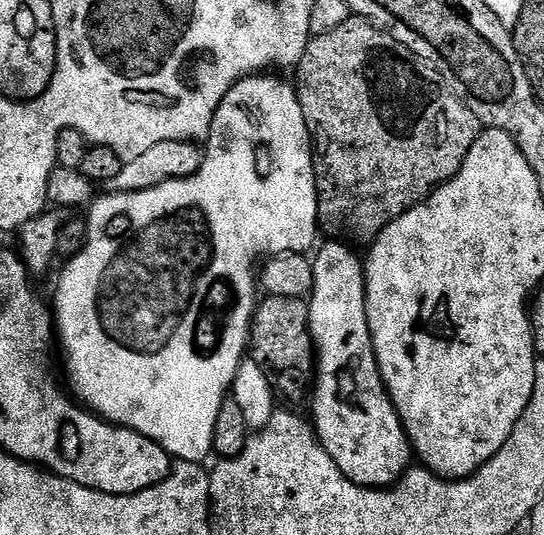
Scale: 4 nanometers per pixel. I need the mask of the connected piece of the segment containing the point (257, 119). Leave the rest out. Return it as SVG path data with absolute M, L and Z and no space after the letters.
M250 75L245 80L238 83L235 87L231 87L231 91L227 91L227 95L223 99L223 103L219 103L219 107L215 111L215 119L209 128L209 136L203 145L203 156L201 166L195 175L190 177L180 177L174 181L164 181L159 183L159 187L151 187L147 191L135 191L134 193L119 193L109 191L106 197L101 197L89 209L89 221L87 220L87 228L85 231L85 246L83 251L79 251L79 255L68 258L64 262L65 270L61 273L61 282L57 285L57 309L55 305L55 333L59 338L59 345L65 348L65 361L69 364L69 381L71 393L74 398L82 406L88 407L99 417L104 417L110 425L119 425L122 429L130 429L139 435L143 435L147 439L151 439L155 443L159 443L170 458L177 461L195 461L204 462L205 456L213 453L213 436L215 435L215 419L219 416L219 407L230 396L233 388L233 380L235 379L235 371L239 367L241 361L246 360L249 344L249 329L253 326L253 313L257 310L259 304L259 262L262 259L271 257L279 257L282 253L304 253L308 254L314 248L313 240L319 237L319 226L317 224L317 170L315 168L315 154L313 152L313 140L309 138L309 128L303 119L303 107L297 98L297 90L292 84L289 85L285 81L280 81L277 77L269 77L273 75Z

